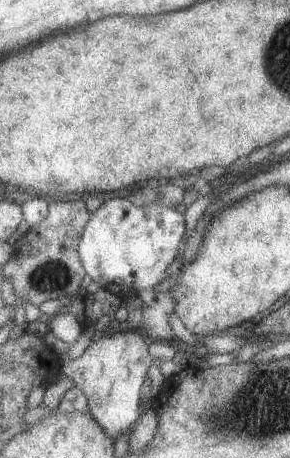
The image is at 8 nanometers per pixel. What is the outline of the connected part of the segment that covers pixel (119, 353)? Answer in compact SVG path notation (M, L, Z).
M139 328L106 334L92 342L82 357L63 362L63 373L86 391L91 411L106 433L120 439L126 433L132 434L144 413L142 389L148 381L150 367L155 364L159 364L159 361L152 353L150 339Z

